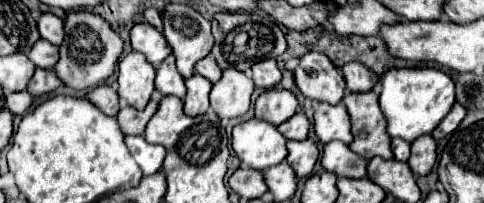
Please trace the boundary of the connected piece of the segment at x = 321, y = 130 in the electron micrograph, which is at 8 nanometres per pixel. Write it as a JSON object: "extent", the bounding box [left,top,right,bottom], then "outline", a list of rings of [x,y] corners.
{"extent":[315,103,351,143],"outline":[[[319,103],[315,109],[315,135],[319,137],[321,143],[329,143],[333,139],[339,139],[343,143],[351,143],[351,123],[349,115],[343,103],[329,105],[329,103]]]}

